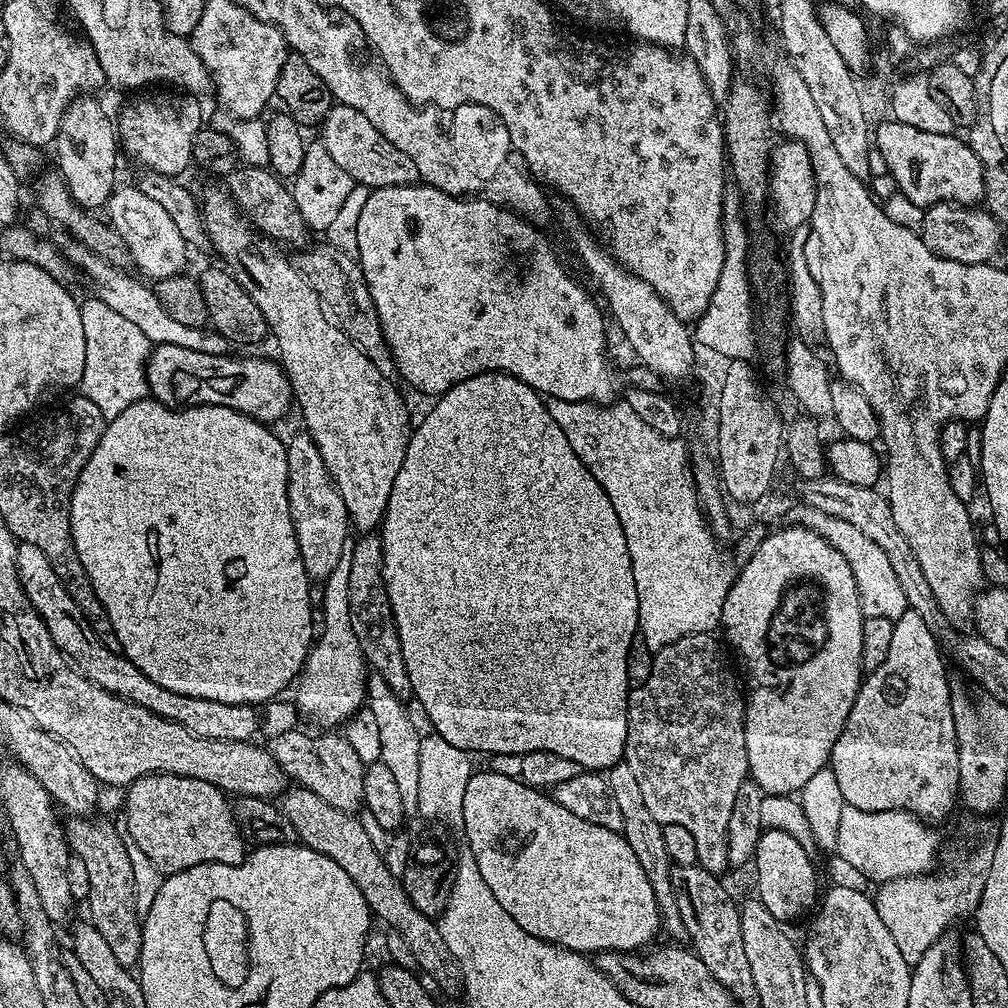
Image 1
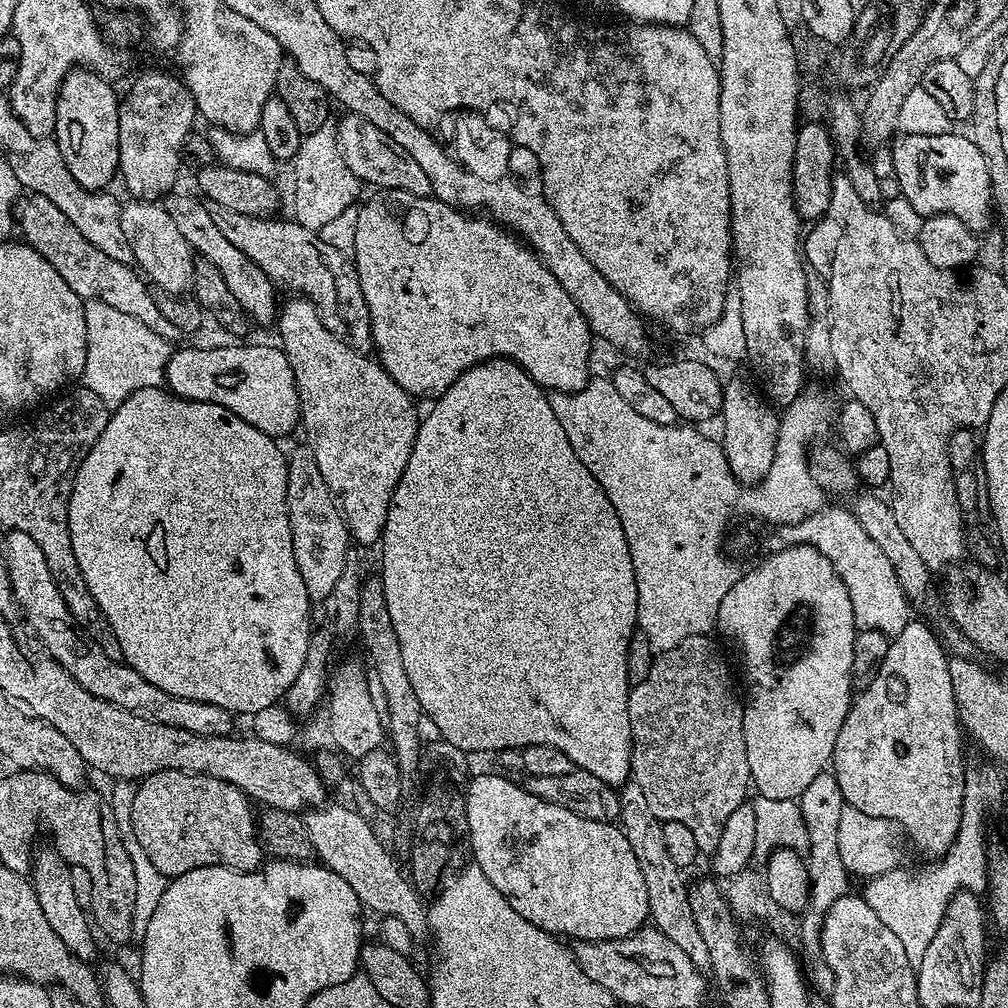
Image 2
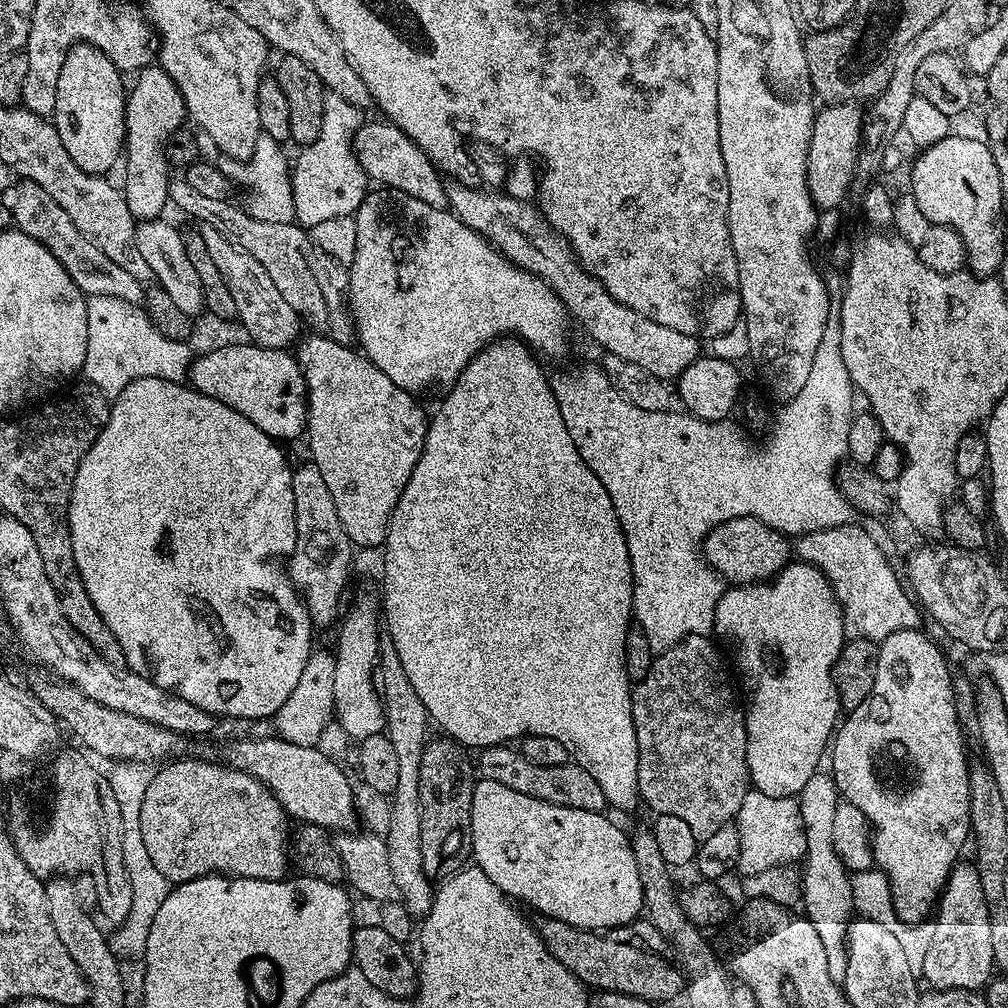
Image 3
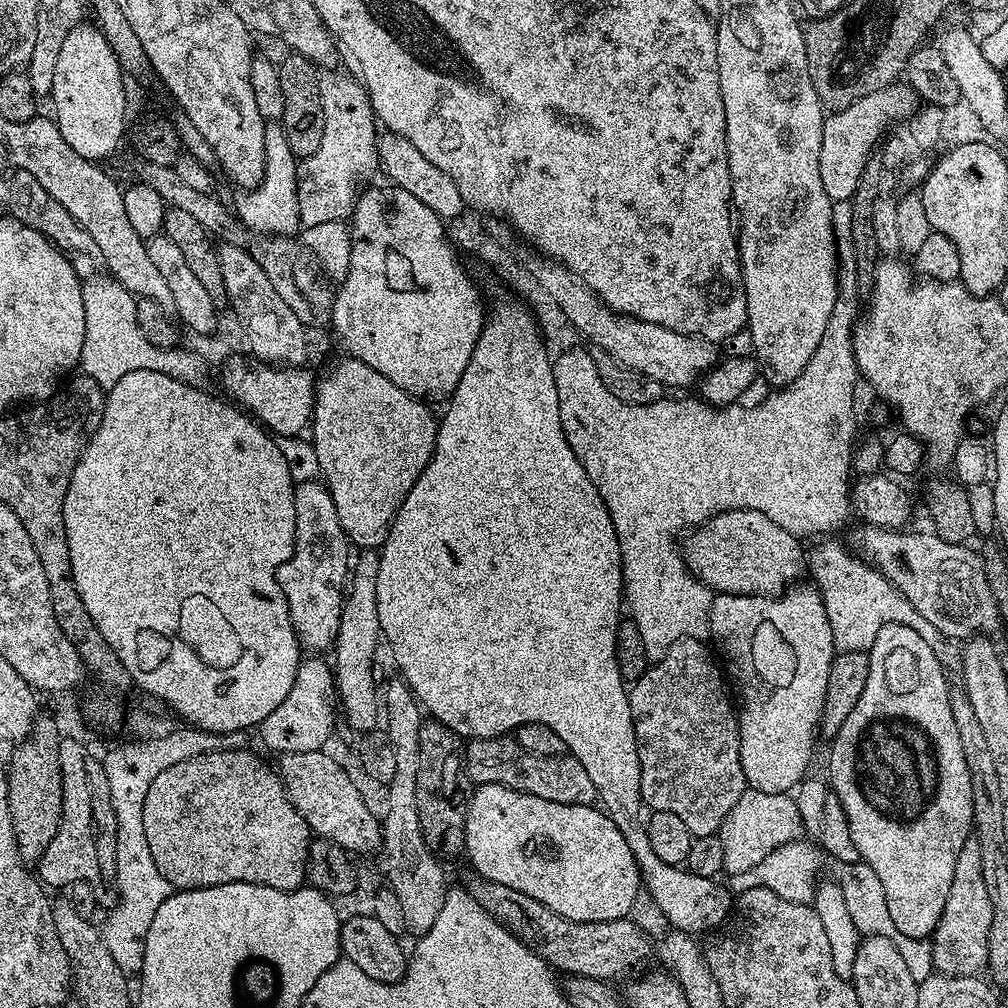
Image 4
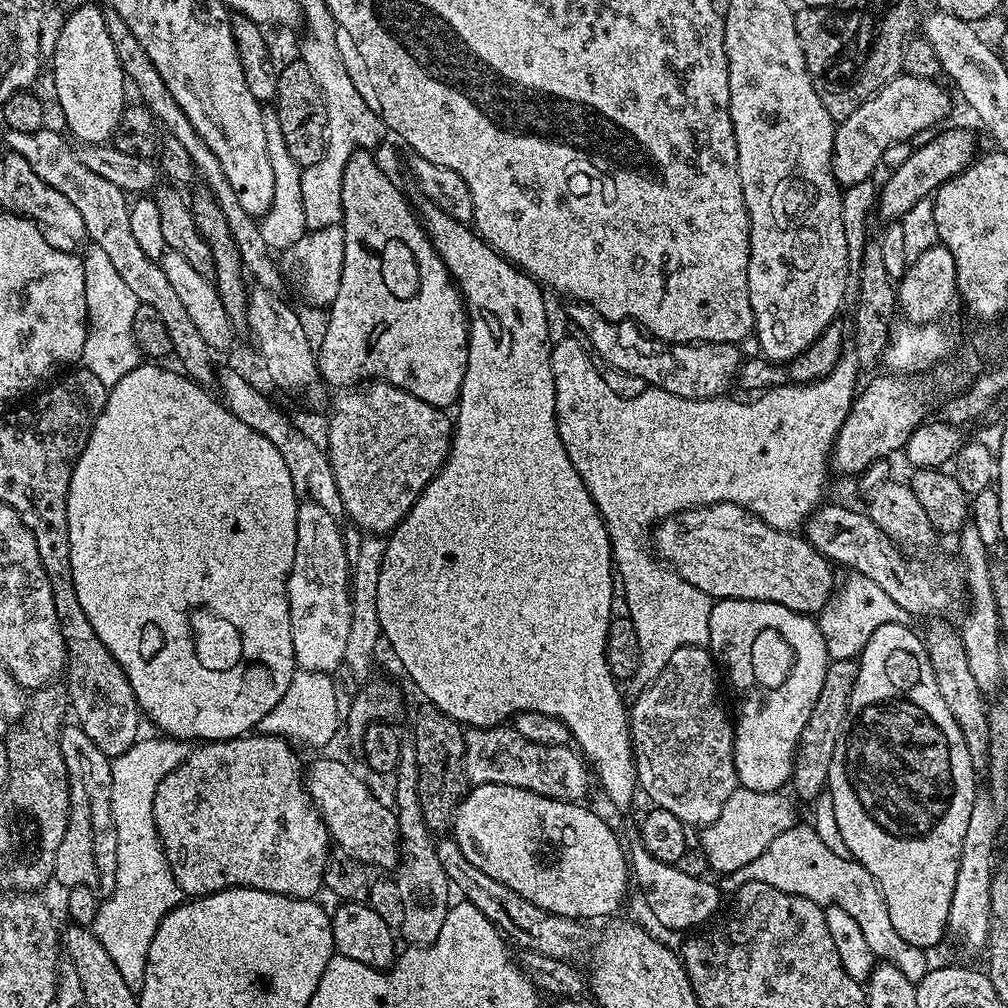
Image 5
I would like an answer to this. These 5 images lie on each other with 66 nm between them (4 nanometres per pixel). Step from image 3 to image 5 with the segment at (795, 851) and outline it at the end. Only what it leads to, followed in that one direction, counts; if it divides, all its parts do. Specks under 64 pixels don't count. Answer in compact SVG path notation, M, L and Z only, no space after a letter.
M736 787L734 794L726 798L720 819L707 825L698 840L713 873L742 870L742 866L746 866L746 862L754 862L754 858L758 858L758 854L762 854L762 850L766 850L766 846L770 846L778 834L790 830L797 823L796 808L784 795L783 791L755 792L749 788Z

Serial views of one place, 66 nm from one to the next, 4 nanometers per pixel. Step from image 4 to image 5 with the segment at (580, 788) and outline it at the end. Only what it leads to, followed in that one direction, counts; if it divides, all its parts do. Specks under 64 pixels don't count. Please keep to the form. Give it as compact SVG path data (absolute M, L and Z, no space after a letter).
M507 723L498 724L495 728L468 728L465 731L464 775L473 785L518 786L522 790L530 790L539 796L567 804L585 799L583 796L588 792L588 776L590 780L589 769L575 747L568 744L542 746L538 742L530 742L530 738L524 738L518 734L515 726Z

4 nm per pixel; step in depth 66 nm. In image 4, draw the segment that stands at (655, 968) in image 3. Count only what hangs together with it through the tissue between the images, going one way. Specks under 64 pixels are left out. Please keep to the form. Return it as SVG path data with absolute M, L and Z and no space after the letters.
M472 874L466 881L466 887L484 910L499 924L510 929L557 973L616 982L619 976L631 977L631 972L642 967L651 952L653 955L654 944L648 941L647 934L632 918L610 922L574 922L550 910L550 906L542 906L542 902L537 902L526 894L518 894L518 890L510 890L510 886L490 882L479 874Z

